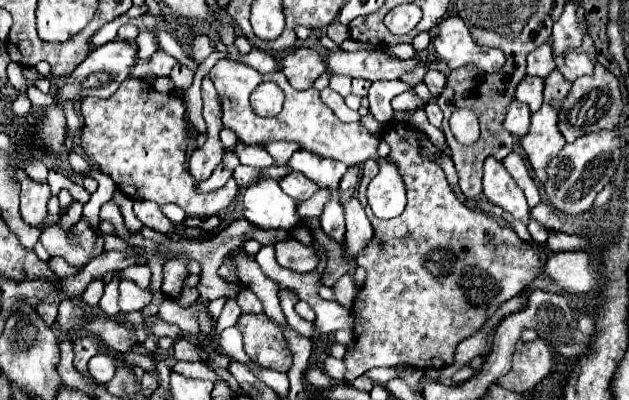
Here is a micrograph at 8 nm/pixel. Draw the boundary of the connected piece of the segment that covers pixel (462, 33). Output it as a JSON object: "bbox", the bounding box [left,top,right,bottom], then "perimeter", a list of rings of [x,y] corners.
{"bbox":[434,16,504,72],"perimeter":[[[446,16],[438,24],[438,36],[434,38],[434,50],[448,64],[450,70],[456,70],[466,64],[474,64],[486,72],[498,72],[504,64],[504,54],[496,48],[478,46],[466,24],[460,16]]]}

